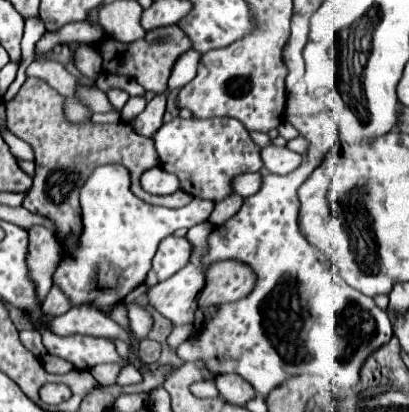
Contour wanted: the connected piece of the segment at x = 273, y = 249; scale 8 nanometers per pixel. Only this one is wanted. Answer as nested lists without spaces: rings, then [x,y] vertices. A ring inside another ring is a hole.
[[[313,162],[301,164],[293,172],[281,174],[265,174],[261,188],[257,194],[243,200],[241,210],[231,216],[221,226],[213,228],[213,234],[207,240],[207,252],[203,256],[203,266],[209,268],[221,260],[237,260],[249,264],[257,276],[257,284],[249,296],[243,296],[235,302],[219,304],[213,320],[199,330],[191,340],[185,340],[175,352],[183,362],[199,362],[205,372],[209,374],[207,380],[217,378],[221,374],[239,374],[253,384],[257,394],[267,396],[273,388],[277,388],[285,378],[297,374],[321,374],[321,376],[335,376],[335,380],[347,388],[359,382],[359,370],[369,354],[389,342],[393,336],[391,322],[387,310],[381,310],[373,298],[349,288],[345,280],[337,274],[335,266],[311,248],[305,236],[299,230],[299,198],[297,190],[303,180],[315,170]]]

